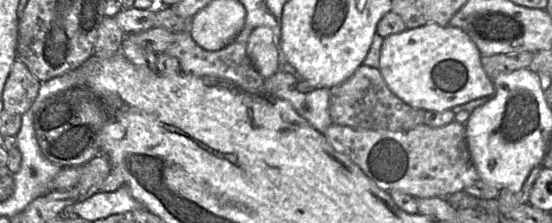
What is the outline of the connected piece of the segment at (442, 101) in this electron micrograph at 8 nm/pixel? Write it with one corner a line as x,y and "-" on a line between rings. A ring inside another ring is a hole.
426,24
385,37
378,69
389,89
406,104
413,108
437,112
484,96
494,96
493,81
486,74
481,58
482,54
478,47
461,28

